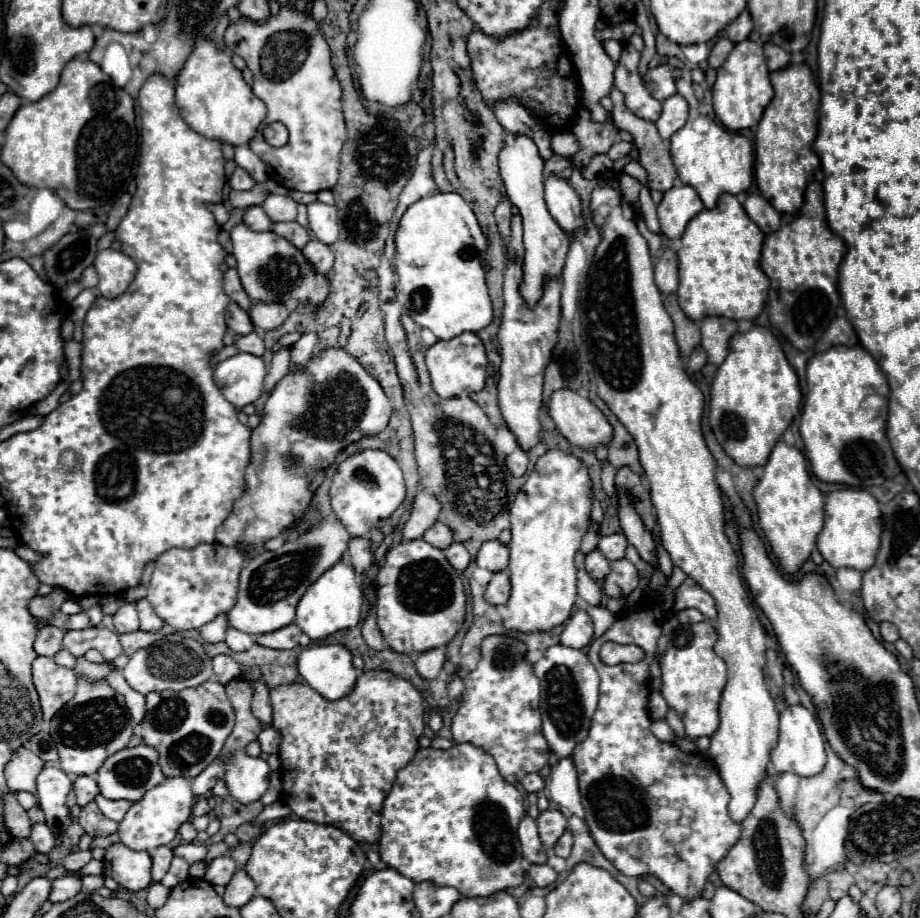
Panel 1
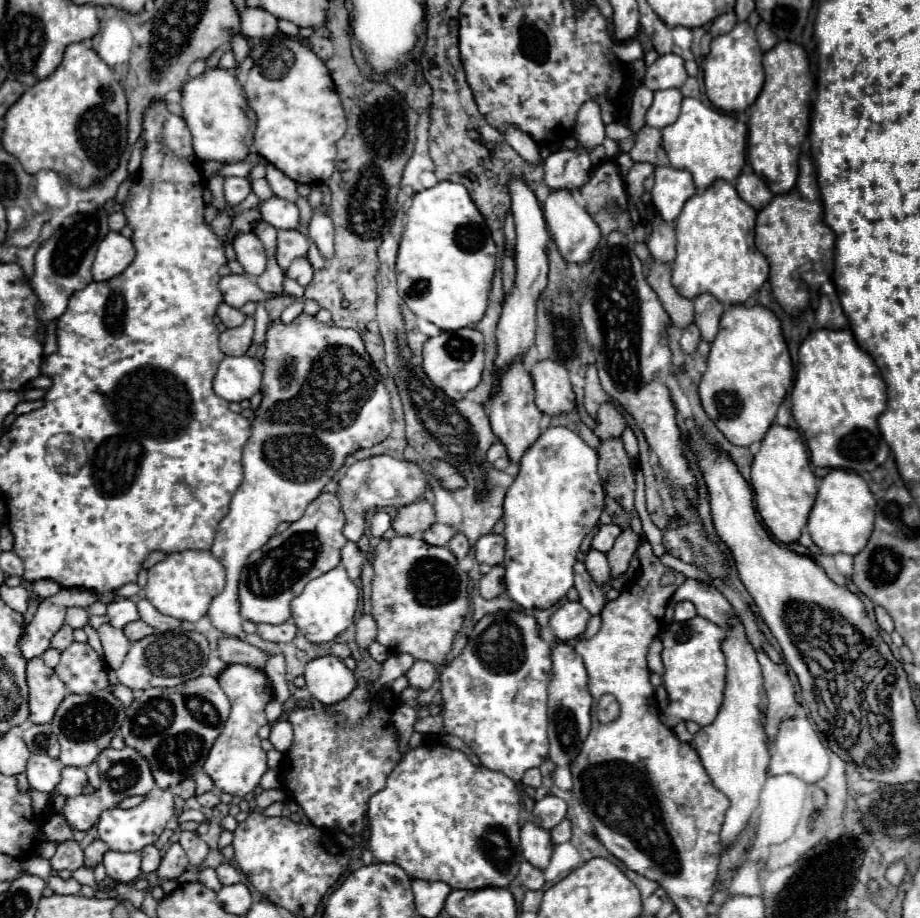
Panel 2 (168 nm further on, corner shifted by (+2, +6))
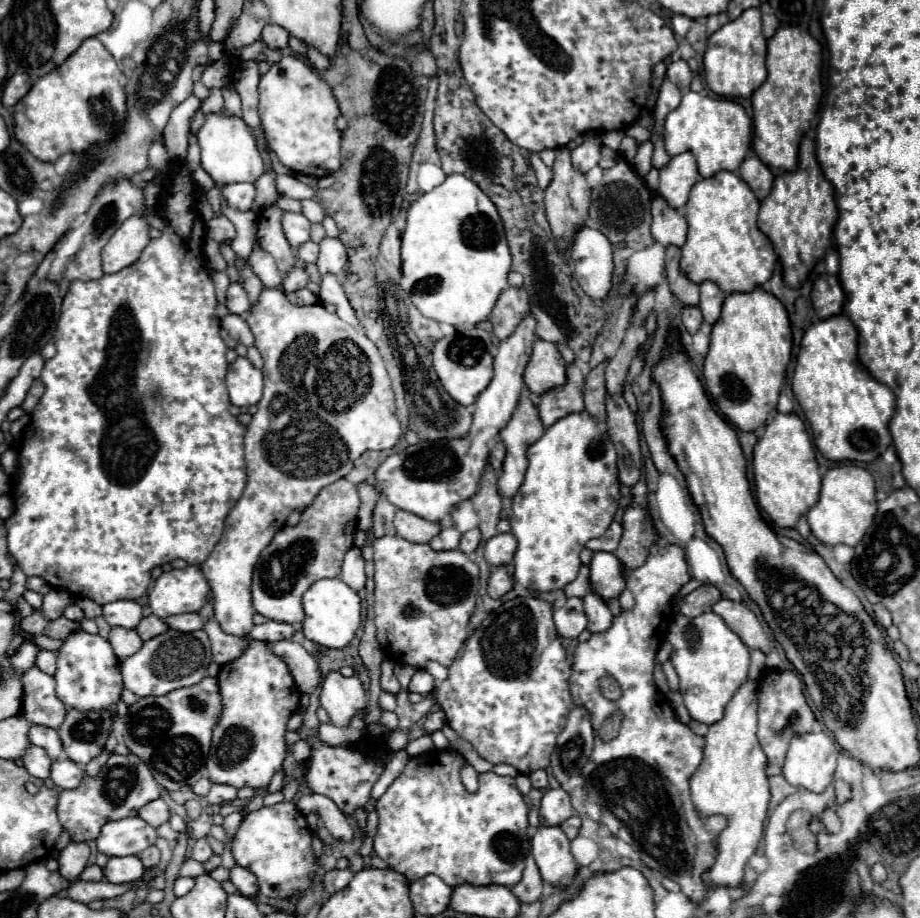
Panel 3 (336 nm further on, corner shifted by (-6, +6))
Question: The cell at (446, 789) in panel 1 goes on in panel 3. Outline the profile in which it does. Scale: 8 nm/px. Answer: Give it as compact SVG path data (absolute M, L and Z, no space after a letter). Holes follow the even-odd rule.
M433 750L425 756L411 758L387 792L377 800L379 824L373 838L373 850L389 868L401 872L411 882L427 874L437 874L451 886L501 884L513 888L521 880L525 858L531 848L527 838L529 808L511 776L497 776L495 772L479 774L479 790L473 794L467 792L459 778L461 764L463 760L447 750Z

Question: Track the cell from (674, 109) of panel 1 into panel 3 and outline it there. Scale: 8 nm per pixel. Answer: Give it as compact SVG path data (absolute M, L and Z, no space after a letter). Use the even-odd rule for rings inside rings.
M663 80L663 86L661 86L661 90L659 90L659 98L657 98L657 104L655 104L655 110L653 110L653 114L655 114L655 118L657 120L665 120L665 116L671 112L671 110L675 110L677 106L679 106L679 102L681 102L681 92L679 92L679 88L675 86L675 84L671 84L671 80Z

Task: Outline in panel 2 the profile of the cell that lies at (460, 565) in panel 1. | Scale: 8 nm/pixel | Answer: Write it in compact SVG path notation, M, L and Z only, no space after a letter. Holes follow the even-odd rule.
M455 534L455 536L449 540L447 548L455 554L457 560L463 560L463 558L467 556L467 552L469 552L469 542L467 542L467 538L465 538L463 534Z

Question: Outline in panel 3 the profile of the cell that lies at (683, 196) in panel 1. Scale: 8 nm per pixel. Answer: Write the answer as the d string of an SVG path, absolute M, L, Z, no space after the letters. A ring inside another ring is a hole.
M683 152L673 156L669 164L659 170L659 194L679 210L685 206L687 196L699 178L695 156L691 152Z

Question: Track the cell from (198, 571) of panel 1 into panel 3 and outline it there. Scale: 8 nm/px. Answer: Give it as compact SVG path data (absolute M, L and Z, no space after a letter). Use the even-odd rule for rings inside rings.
M199 566L169 570L155 580L149 592L149 608L159 618L183 612L199 612L207 602L207 592L209 584Z

